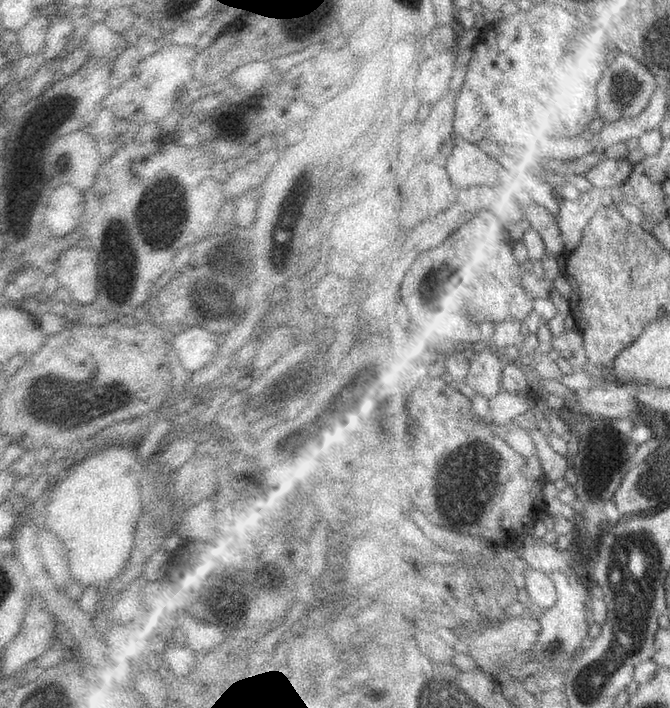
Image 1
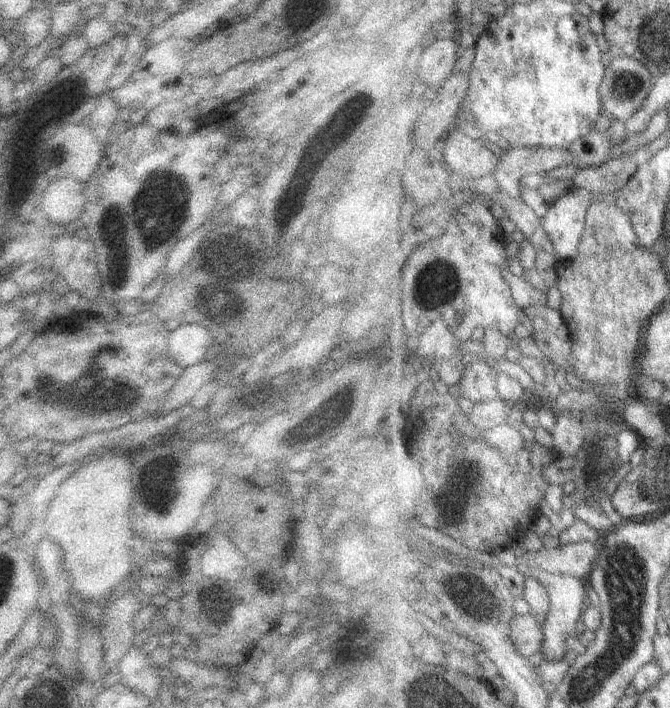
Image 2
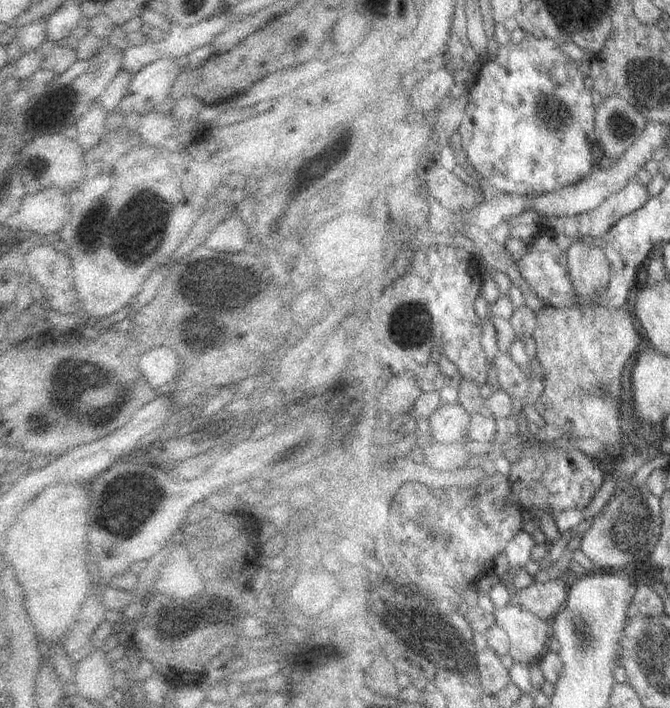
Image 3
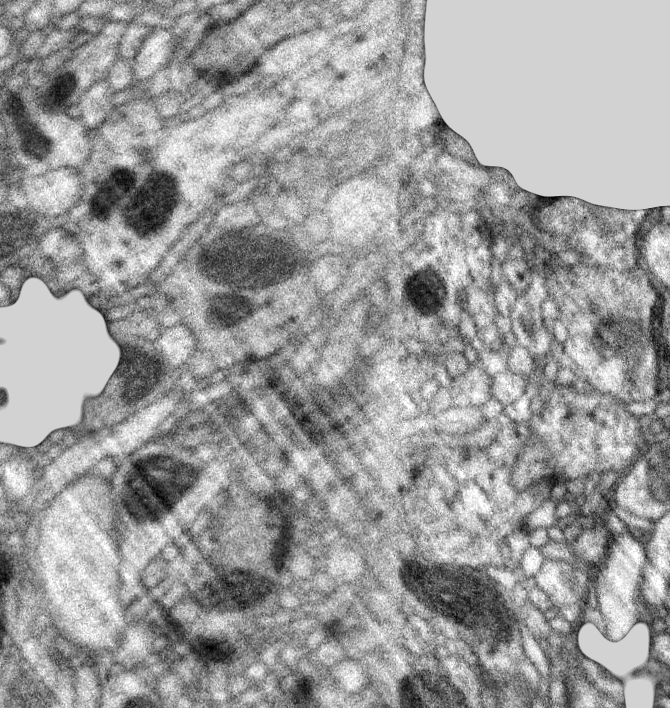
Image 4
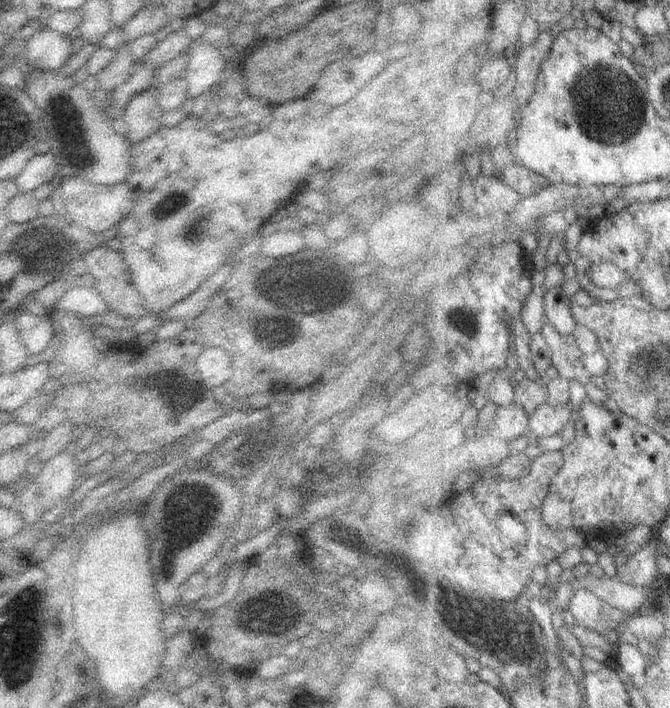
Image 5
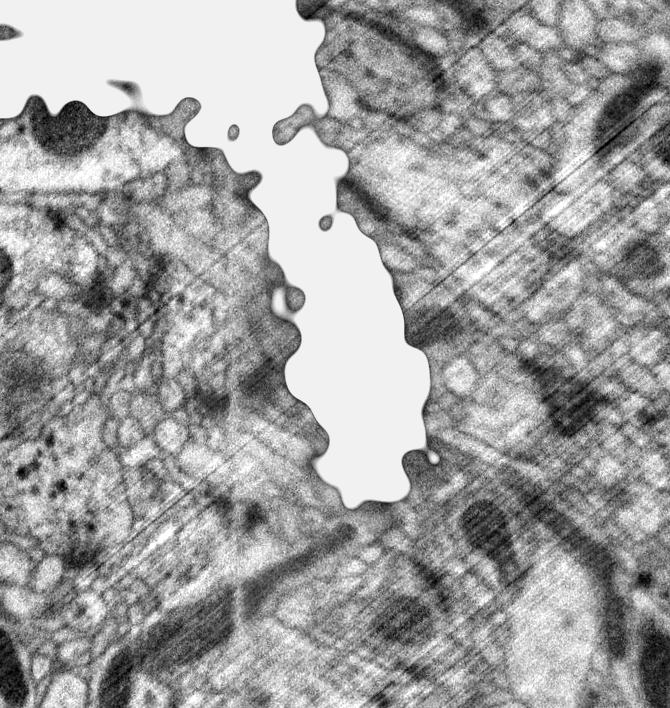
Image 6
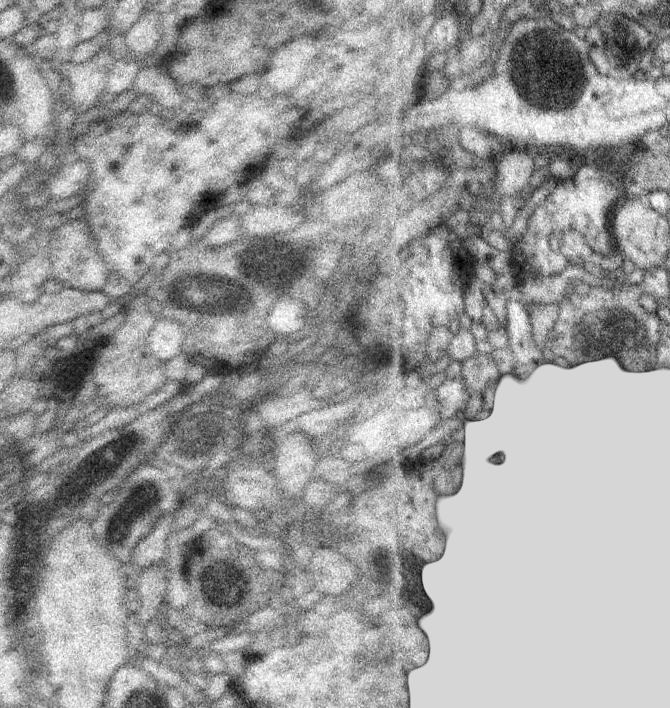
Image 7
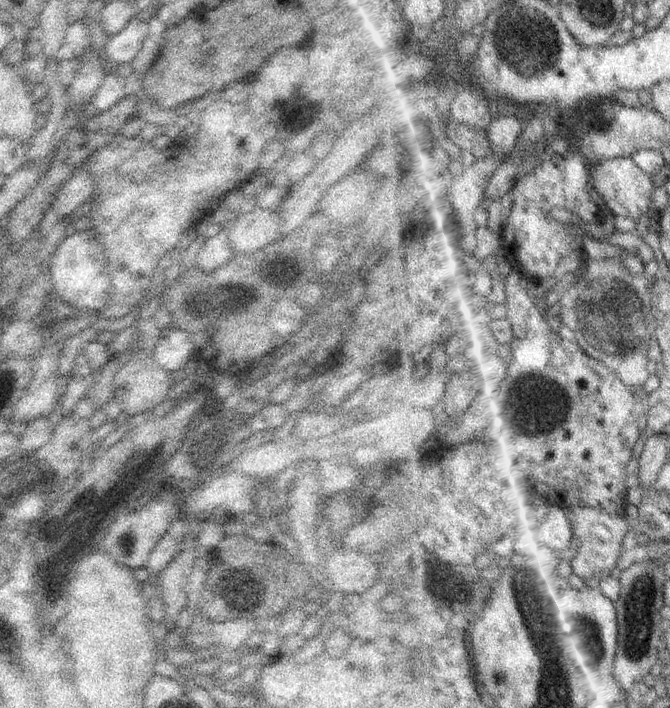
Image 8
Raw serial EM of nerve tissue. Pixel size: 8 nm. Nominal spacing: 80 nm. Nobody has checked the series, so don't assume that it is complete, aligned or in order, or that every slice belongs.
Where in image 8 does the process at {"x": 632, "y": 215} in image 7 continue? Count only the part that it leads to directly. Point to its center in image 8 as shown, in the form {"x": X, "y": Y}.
{"x": 628, "y": 191}

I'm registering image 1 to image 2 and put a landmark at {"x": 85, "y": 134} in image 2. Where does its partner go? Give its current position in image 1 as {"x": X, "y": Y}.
{"x": 81, "y": 139}

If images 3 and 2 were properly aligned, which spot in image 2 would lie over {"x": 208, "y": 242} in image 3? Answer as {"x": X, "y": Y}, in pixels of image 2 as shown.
{"x": 224, "y": 218}

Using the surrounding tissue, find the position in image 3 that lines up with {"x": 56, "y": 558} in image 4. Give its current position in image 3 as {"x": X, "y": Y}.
{"x": 20, "y": 572}

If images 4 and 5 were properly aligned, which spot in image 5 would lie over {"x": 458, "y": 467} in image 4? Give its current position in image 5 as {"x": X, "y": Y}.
{"x": 498, "y": 498}

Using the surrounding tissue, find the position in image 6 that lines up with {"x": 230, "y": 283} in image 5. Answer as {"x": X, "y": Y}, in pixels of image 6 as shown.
{"x": 442, "y": 295}

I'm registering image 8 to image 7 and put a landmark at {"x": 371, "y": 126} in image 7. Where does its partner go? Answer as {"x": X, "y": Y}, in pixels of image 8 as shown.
{"x": 364, "y": 123}

